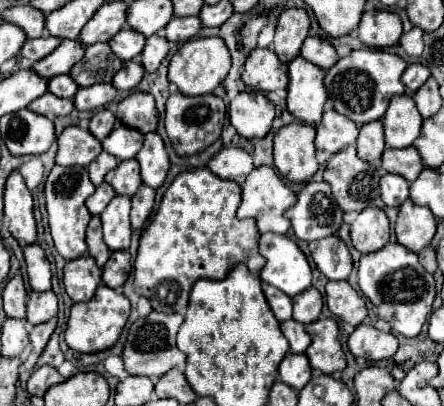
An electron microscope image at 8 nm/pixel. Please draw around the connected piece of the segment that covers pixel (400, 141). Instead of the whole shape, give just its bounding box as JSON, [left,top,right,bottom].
[382,94,422,148]

